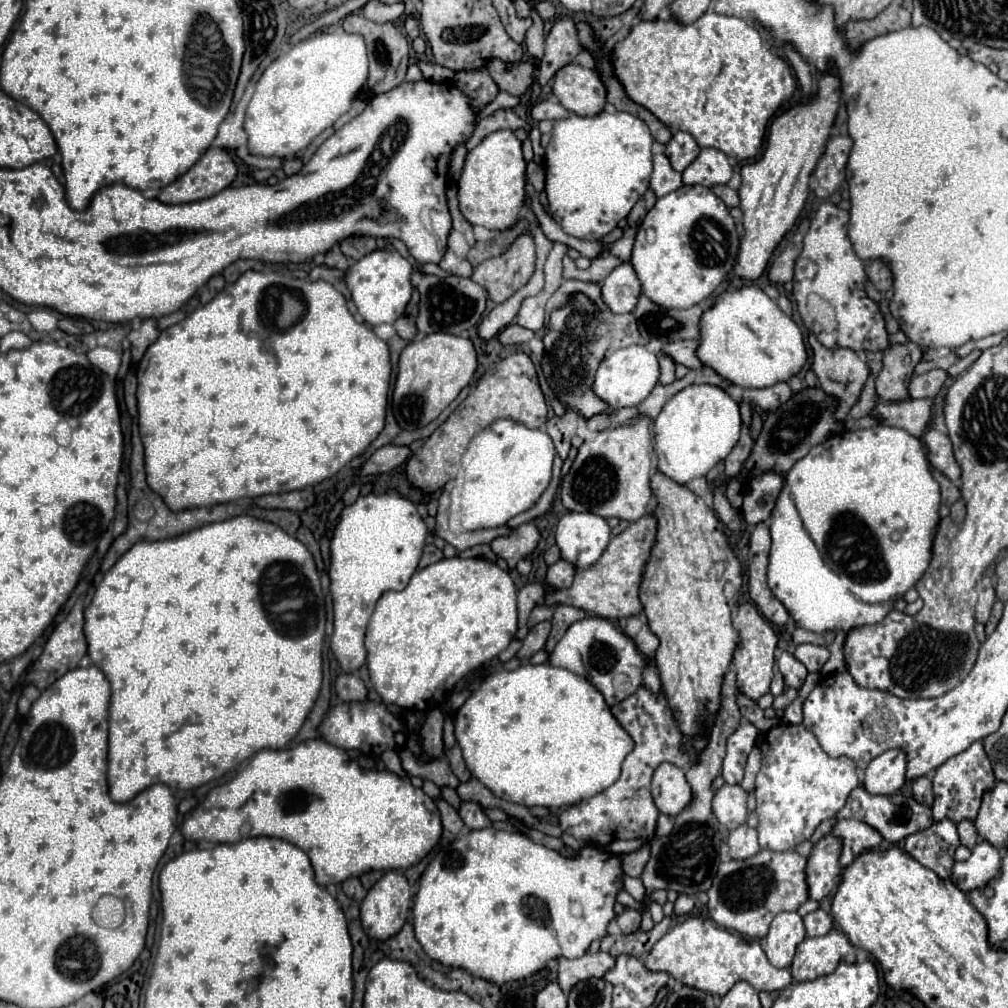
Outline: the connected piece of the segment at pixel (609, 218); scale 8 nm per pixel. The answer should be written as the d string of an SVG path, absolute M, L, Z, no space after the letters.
M602 111L592 117L568 115L572 119L556 119L552 127L552 137L546 147L546 197L548 197L548 211L552 213L554 221L572 237L598 241L602 235L610 233L620 219L624 219L634 203L644 195L648 189L650 173L652 173L652 135L648 125L626 113L616 111L608 113Z

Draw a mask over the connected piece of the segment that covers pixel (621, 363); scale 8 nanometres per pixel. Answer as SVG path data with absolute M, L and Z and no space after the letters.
M630 345L618 351L608 353L596 375L594 375L594 383L592 383L592 391L596 397L600 397L610 409L620 409L620 407L634 407L638 403L642 403L650 391L654 389L654 385L658 383L658 359L654 353L650 353L646 347L642 345Z

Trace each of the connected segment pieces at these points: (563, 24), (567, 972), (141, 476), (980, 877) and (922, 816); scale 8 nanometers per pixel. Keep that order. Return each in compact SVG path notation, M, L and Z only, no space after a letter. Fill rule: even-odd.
M570 17L558 19L546 37L546 53L538 69L538 83L544 87L562 65L574 61L580 49L582 47L574 21Z
M588 949L580 959L558 959L558 985L568 993L578 981L590 977L604 977L604 973L614 967L614 957L602 953L600 949Z
M134 433L132 435L132 461L130 461L130 491L128 491L128 501L130 501L130 523L126 527L126 531L114 539L110 553L104 557L102 565L100 565L100 575L106 573L114 561L126 551L130 549L136 541L158 541L158 539L170 539L182 533L188 533L190 529L196 529L198 525L206 525L210 523L210 507L196 507L196 509L184 509L184 511L170 511L164 501L148 487L146 483L146 473L144 473L144 455L142 455L142 441L140 435Z
M980 841L972 849L970 859L954 863L952 881L964 893L968 893L970 889L978 889L978 885L986 885L986 881L994 879L998 875L1000 863L1002 863L1000 851L992 843Z
M862 785L856 787L856 789L850 793L846 807L840 809L836 817L838 817L838 819L850 819L850 817L854 817L854 819L860 819L860 821L868 823L868 825L870 825L872 829L876 829L876 831L882 835L882 839L884 839L886 843L890 843L890 845L900 843L900 841L906 839L910 833L918 833L918 831L922 831L922 829L928 829L928 827L934 823L934 821L932 821L932 815L928 813L928 807L922 805L922 803L918 803L912 795L904 795L904 793L900 793L900 791L898 791L898 793L892 793L892 795L870 795ZM852 799L858 799L858 801L860 801L860 813L852 813L852 809L850 809L850 801L852 801Z

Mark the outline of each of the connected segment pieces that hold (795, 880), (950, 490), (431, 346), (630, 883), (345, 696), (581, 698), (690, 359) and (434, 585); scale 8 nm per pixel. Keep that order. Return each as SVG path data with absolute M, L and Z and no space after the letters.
M762 849L760 853L756 853L750 859L744 861L726 861L720 863L718 873L712 881L712 887L708 889L708 913L710 919L716 921L720 927L726 929L736 929L738 933L750 935L750 937L766 937L770 921L782 913L782 911L796 911L804 901L806 901L806 861L800 859L798 861L798 853L794 851L770 851L770 849Z
M932 471L932 477L938 481L938 485L942 489L942 503L944 505L950 507L954 501L960 499L960 489L948 477L944 477L940 471Z
M432 333L420 341L408 343L400 353L398 377L392 393L392 411L394 411L396 423L406 431L426 427L470 383L476 371L476 365L478 361L476 361L476 351L472 341L458 335Z
M622 875L622 885L624 885L624 889L626 889L636 901L642 899L642 893L644 893L644 889L642 889L642 881L638 881L638 879L634 879L634 877L626 877L626 875Z
M340 673L336 677L336 695L340 697L340 701L364 701L366 699L366 687L362 683L362 679L354 673Z
M550 663L522 665L522 667L514 669L514 671L490 673L480 683L480 687L466 699L466 703L456 711L454 735L456 735L456 743L464 751L464 761L466 761L466 767L470 769L470 773L484 787L488 787L496 797L500 797L504 801L510 801L510 803L520 803L520 805L526 805L526 807L566 807L566 805L574 805L578 801L582 801L582 799L594 797L596 793L602 793L604 789L608 789L620 777L620 765L622 765L624 757L634 749L632 737L618 725L618 721L610 713L602 693L598 693L598 689L594 689L594 685L590 685L586 679L570 673L568 669L552 667Z
M672 341L662 347L662 353L666 353L676 363L682 363L688 369L702 369L704 365L698 361L694 353L696 347L698 347L698 341Z
M442 559L418 569L406 589L386 591L378 599L366 631L370 681L384 703L428 711L438 705L442 693L452 691L464 675L502 653L516 631L516 587L504 569L484 559Z

